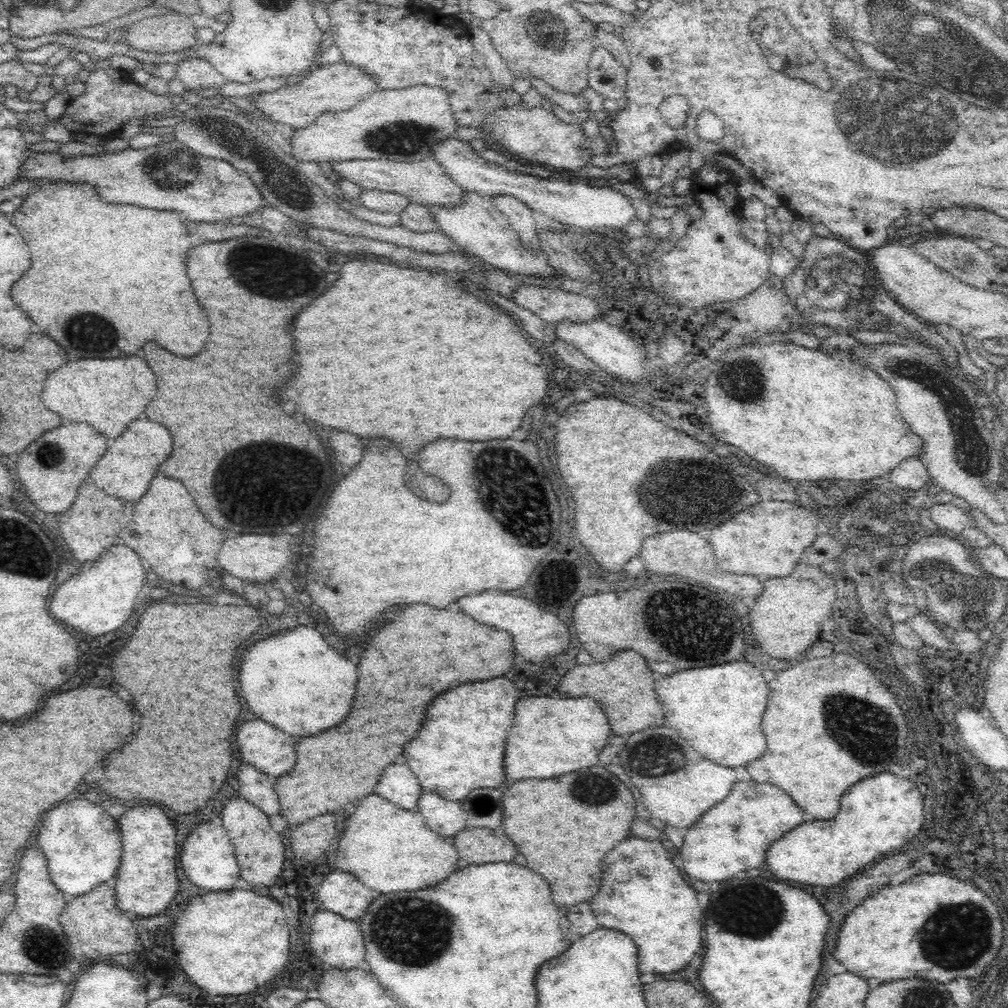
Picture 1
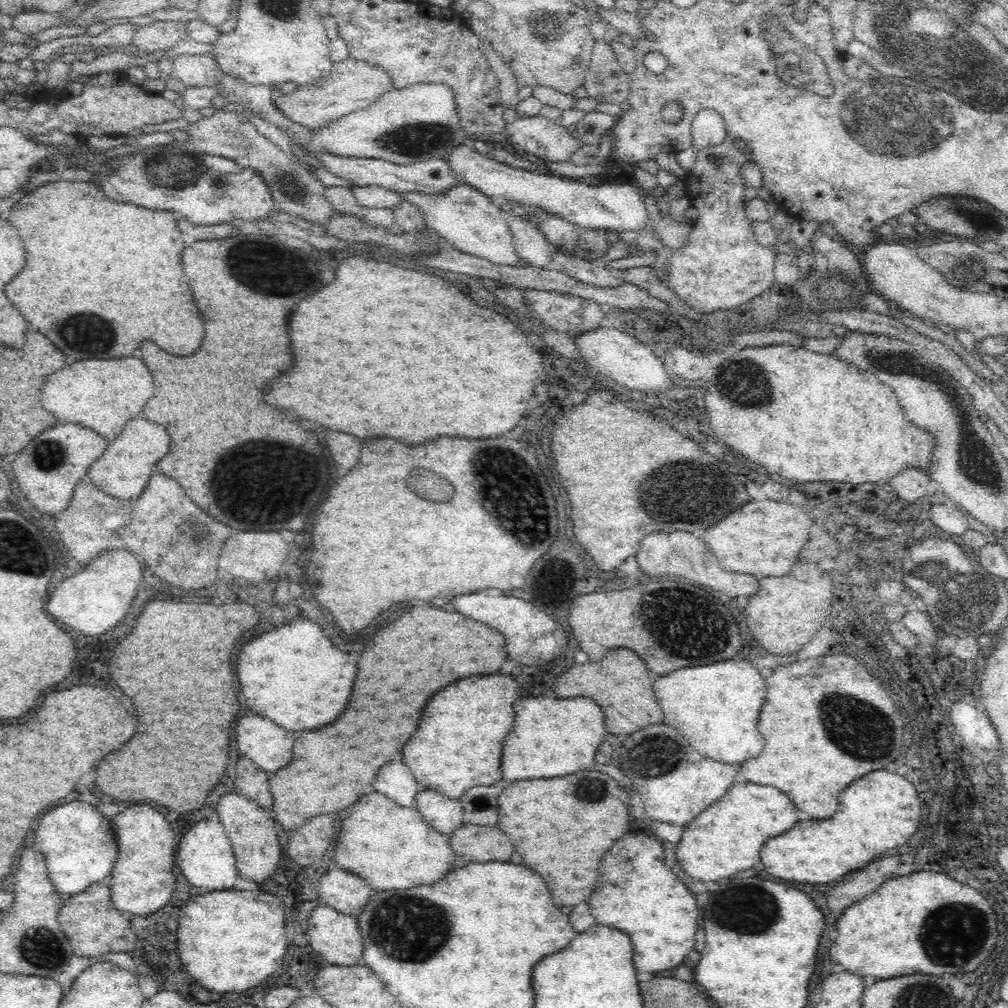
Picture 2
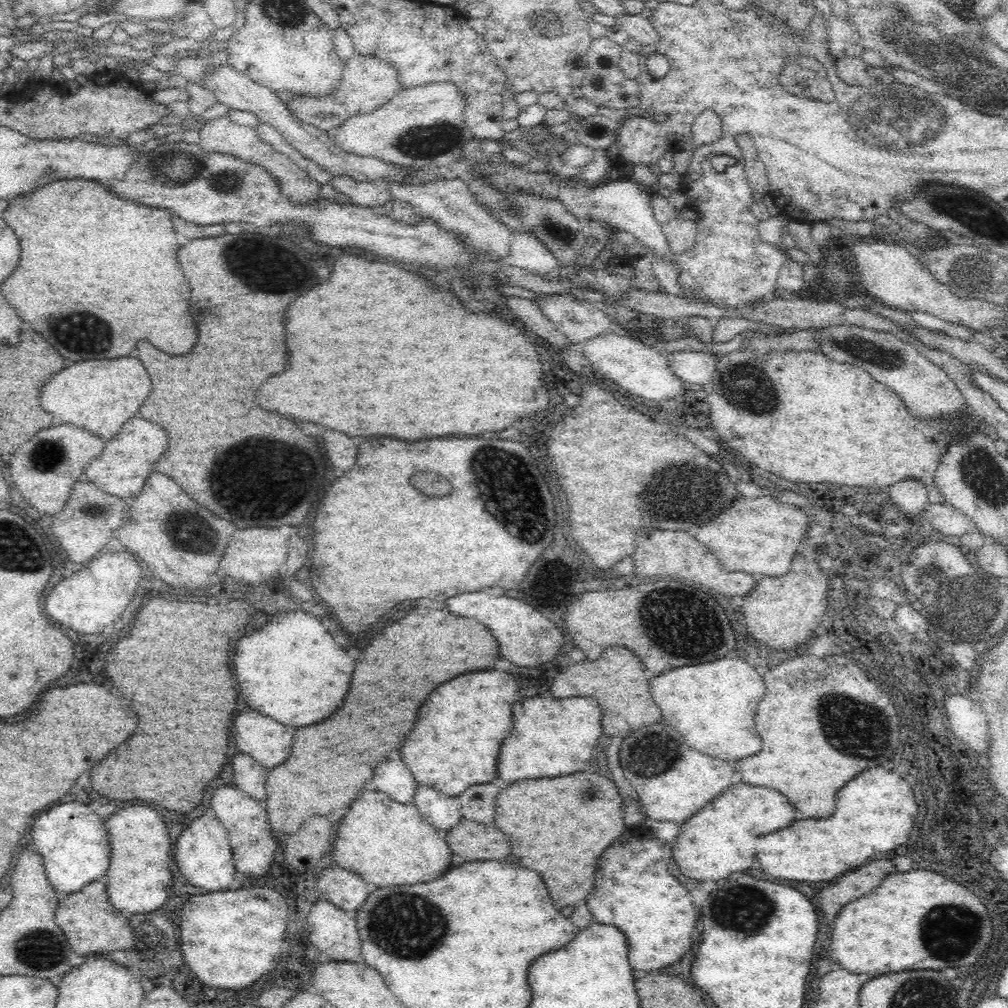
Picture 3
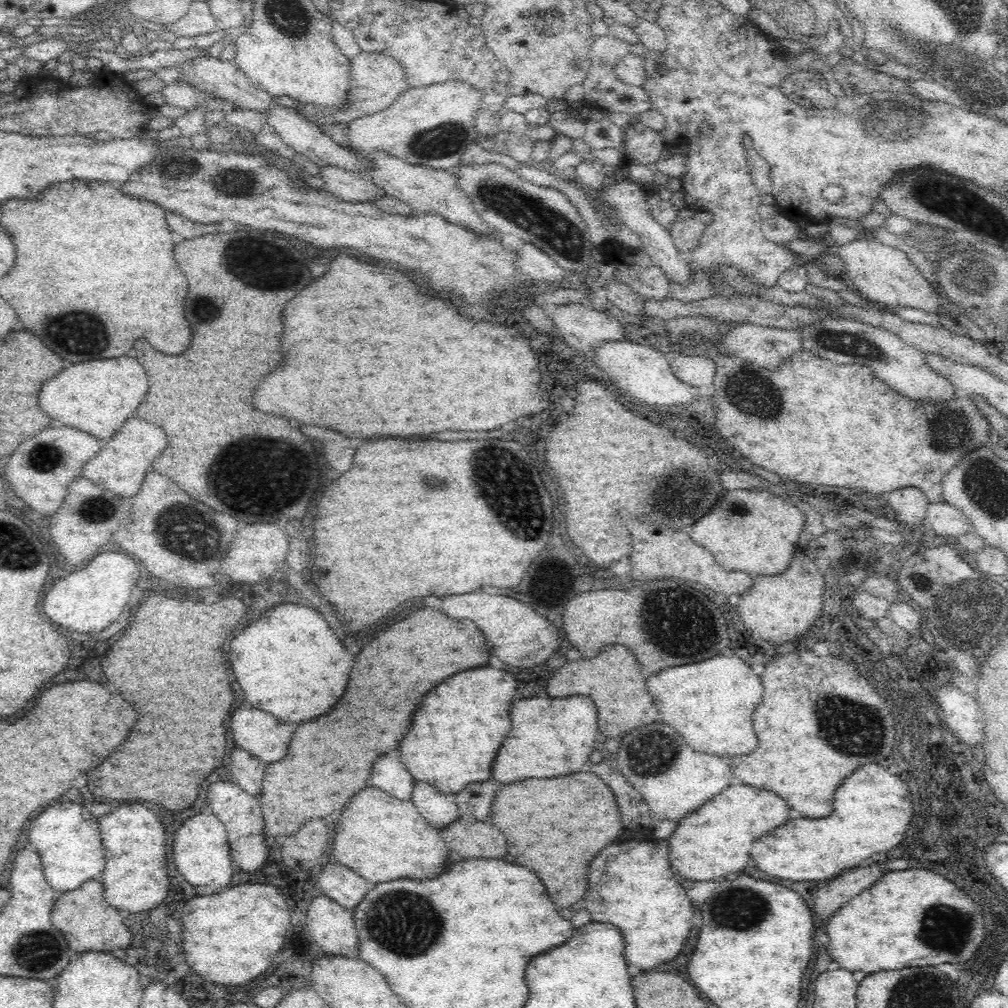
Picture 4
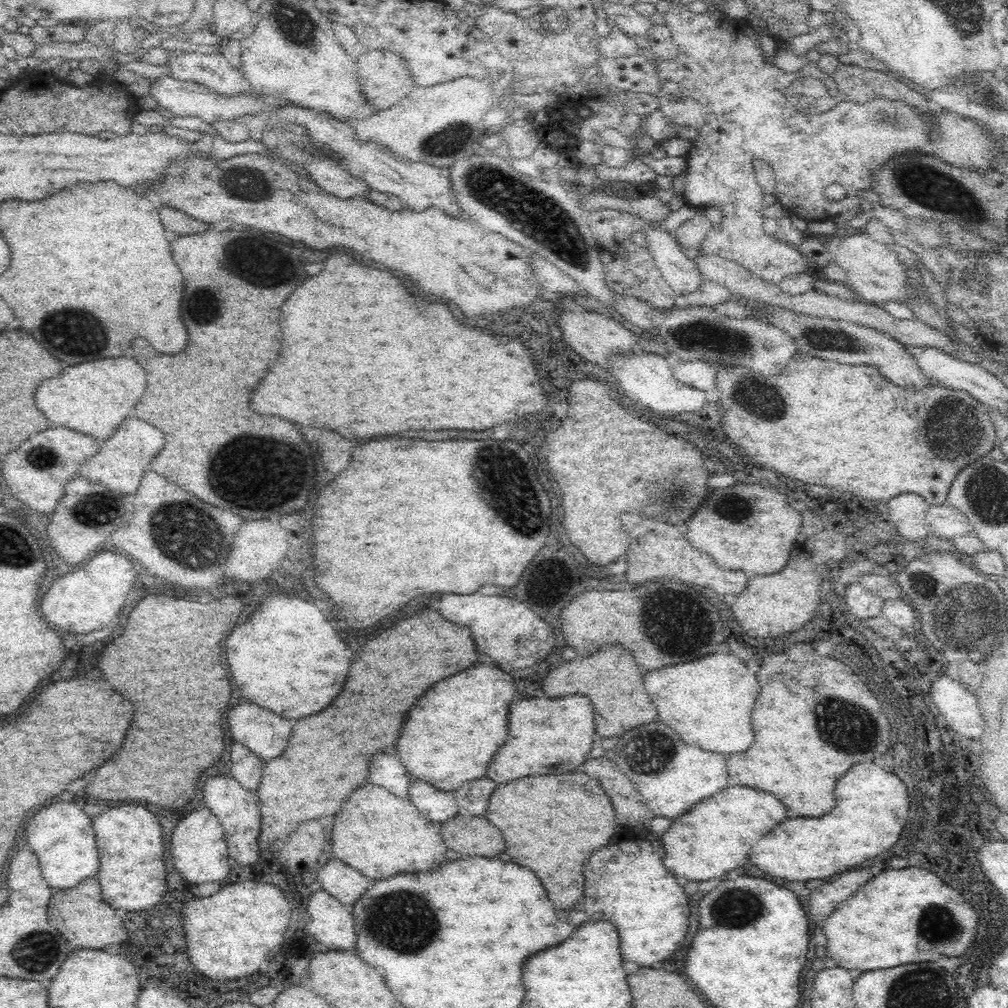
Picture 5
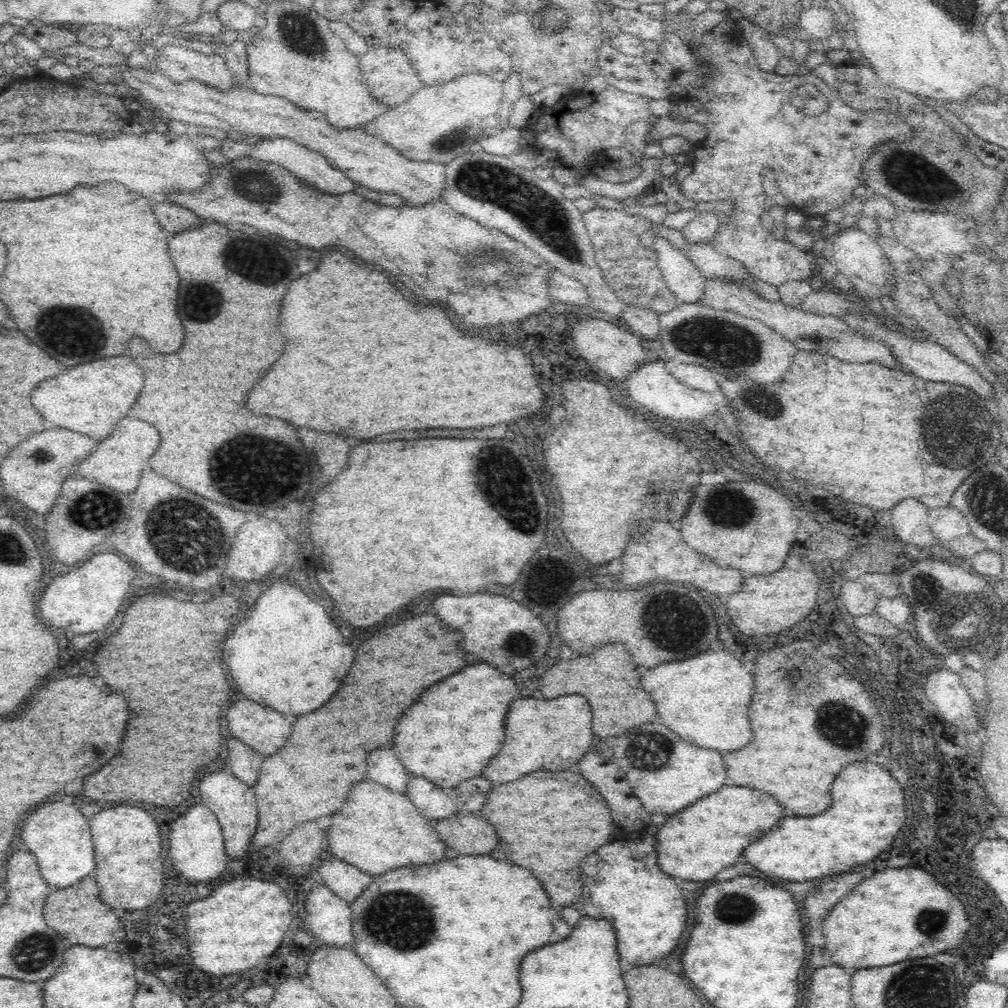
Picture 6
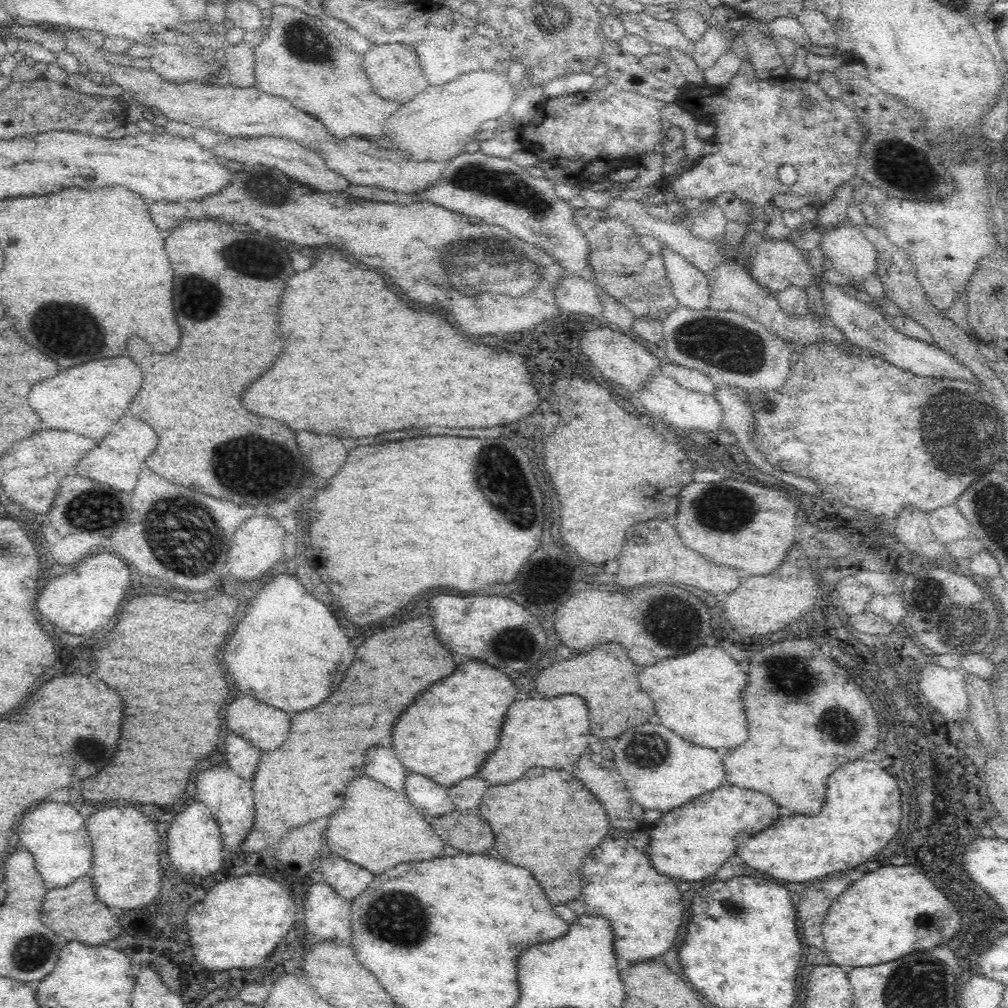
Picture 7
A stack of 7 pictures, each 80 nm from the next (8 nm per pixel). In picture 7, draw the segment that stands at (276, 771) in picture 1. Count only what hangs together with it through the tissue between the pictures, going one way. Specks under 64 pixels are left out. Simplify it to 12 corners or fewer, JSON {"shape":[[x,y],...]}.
{"shape":[[250,696],[228,706],[228,728],[266,752],[290,716]]}

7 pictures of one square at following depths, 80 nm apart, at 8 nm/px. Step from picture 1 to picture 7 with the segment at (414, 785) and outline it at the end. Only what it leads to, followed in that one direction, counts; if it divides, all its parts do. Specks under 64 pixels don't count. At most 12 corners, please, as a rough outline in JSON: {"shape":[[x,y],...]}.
{"shape":[[392,748],[366,750],[364,772],[403,790],[406,768]]}

